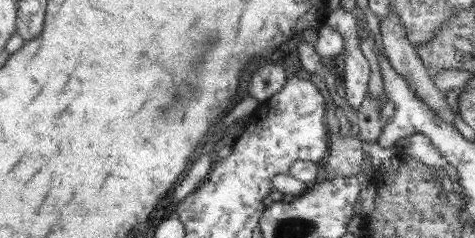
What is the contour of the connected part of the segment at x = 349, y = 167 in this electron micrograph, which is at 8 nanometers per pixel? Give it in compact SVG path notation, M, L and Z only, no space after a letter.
M338 133L331 134L334 135L334 143L331 143L330 156L324 165L328 172L326 179L356 176L361 171L361 162L365 157L362 142L356 136L343 138L338 137Z

